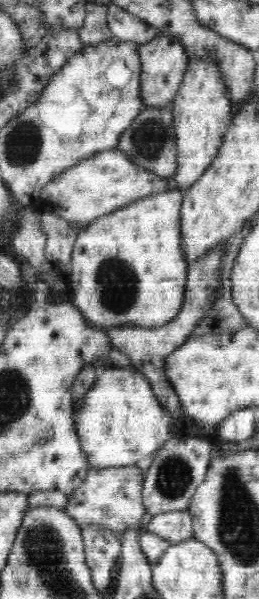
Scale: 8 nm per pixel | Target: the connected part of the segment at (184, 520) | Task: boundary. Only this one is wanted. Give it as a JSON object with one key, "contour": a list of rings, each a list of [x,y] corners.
{"contour":[[[169,511],[156,514],[144,530],[167,539],[171,544],[183,542],[194,536],[192,516],[189,511]]]}

